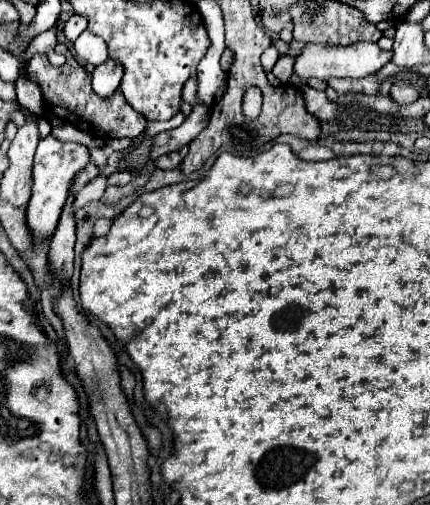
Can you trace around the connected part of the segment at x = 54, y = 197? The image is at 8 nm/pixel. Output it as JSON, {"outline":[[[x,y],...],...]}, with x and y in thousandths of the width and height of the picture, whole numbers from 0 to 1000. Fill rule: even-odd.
{"outline":[[[121,267],[93,275],[84,307],[79,307],[79,366],[74,366],[74,394],[65,402],[60,442],[84,473],[116,469],[135,446],[140,422],[158,394],[158,374],[172,358],[172,347],[186,343],[209,323],[209,299],[191,283],[140,283]]]}

